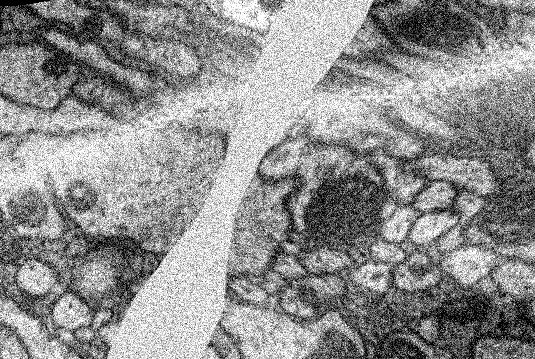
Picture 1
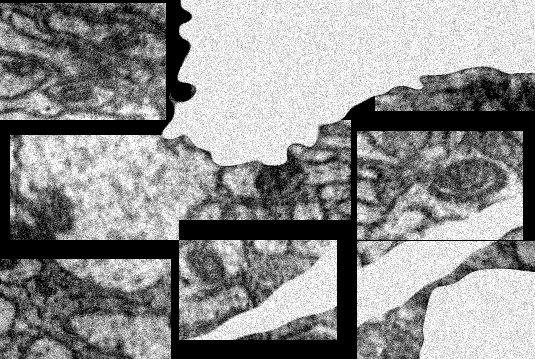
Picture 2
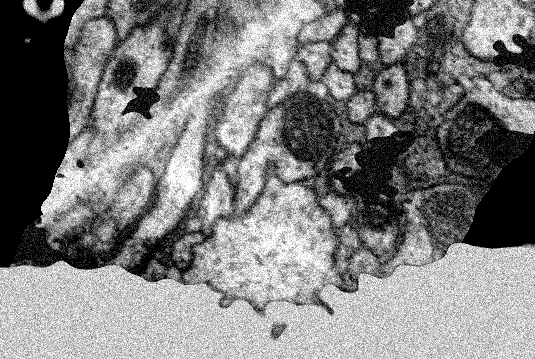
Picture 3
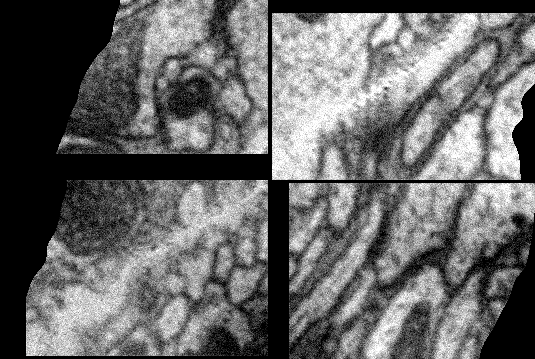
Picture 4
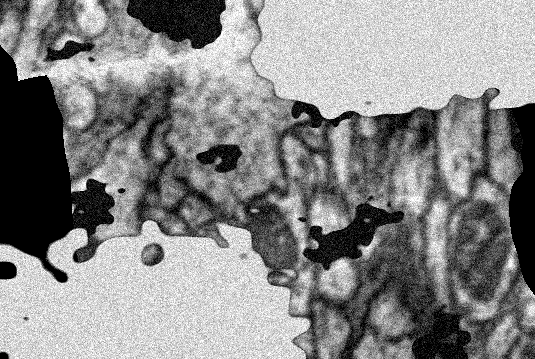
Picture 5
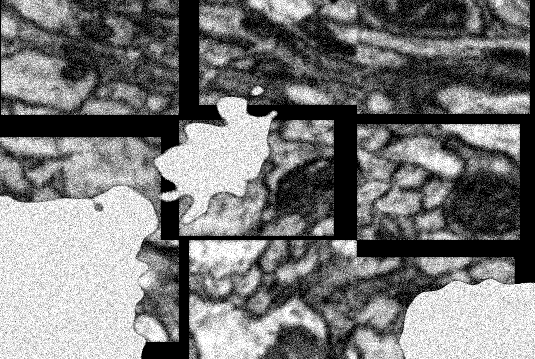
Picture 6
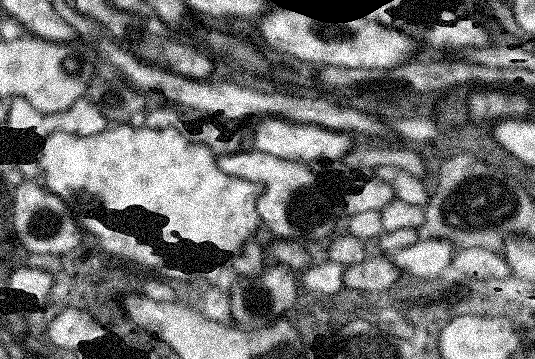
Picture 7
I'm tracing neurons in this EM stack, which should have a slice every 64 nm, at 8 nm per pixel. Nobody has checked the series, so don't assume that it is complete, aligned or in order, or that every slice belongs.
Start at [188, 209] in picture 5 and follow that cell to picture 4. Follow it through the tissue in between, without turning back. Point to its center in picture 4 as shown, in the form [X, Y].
[231, 101]

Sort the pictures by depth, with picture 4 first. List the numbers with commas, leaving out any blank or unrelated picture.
4, 2, 7, 3, 1, 6, 5

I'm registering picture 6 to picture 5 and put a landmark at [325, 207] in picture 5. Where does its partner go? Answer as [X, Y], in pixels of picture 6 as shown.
[313, 130]

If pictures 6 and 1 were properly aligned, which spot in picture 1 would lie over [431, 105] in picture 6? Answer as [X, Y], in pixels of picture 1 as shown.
[479, 135]

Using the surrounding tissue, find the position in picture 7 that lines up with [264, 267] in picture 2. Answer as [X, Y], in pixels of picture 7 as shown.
[308, 300]

